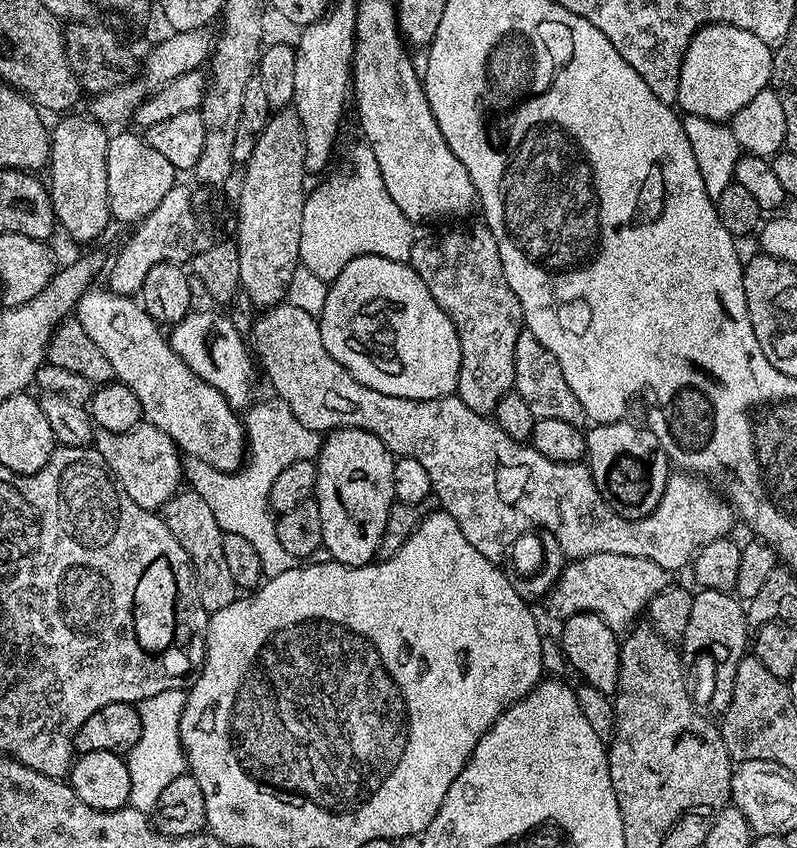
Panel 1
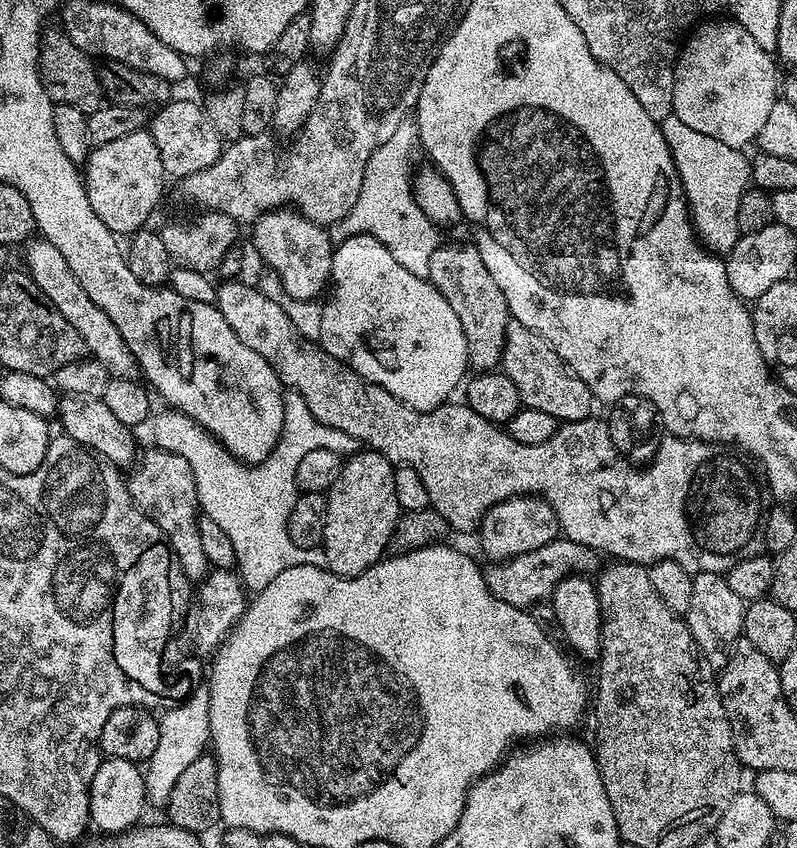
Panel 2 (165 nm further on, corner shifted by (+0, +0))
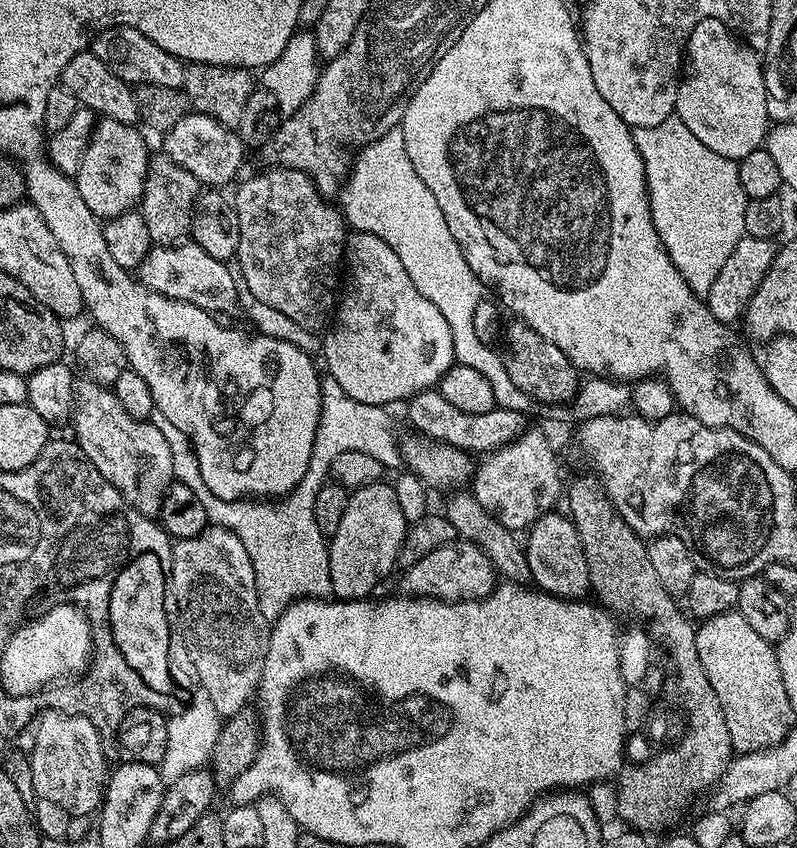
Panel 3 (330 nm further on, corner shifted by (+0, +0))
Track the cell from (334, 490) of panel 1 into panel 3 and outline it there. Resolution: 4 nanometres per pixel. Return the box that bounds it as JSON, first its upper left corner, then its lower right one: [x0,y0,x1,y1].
[328,483,408,600]

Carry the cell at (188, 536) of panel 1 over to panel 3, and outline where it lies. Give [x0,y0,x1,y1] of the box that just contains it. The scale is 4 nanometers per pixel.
[70,379,174,517]

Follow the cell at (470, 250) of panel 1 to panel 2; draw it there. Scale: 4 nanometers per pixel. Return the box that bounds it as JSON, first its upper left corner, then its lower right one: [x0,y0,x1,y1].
[427,243,510,373]

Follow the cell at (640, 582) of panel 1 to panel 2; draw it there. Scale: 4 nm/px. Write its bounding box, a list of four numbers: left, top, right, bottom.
[484,538,602,610]

